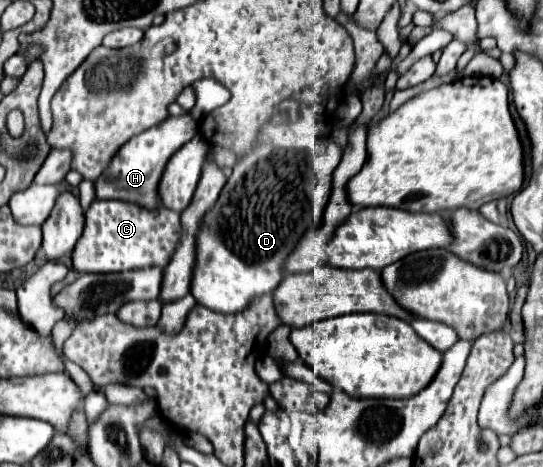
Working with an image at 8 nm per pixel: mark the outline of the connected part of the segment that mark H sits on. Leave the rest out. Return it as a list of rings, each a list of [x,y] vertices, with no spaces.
[[[180,115],[180,117],[170,117],[164,123],[136,135],[132,141],[126,141],[110,159],[104,173],[96,179],[94,183],[96,199],[120,199],[120,201],[138,203],[146,209],[156,209],[158,183],[168,159],[196,133],[198,133],[198,123],[192,119],[192,115]]]

